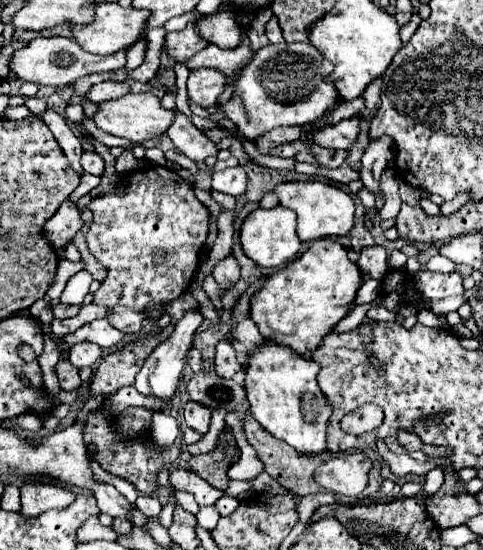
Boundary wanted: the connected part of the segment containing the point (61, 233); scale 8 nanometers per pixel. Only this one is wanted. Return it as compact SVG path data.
M68 200L58 208L58 212L44 224L44 238L54 246L60 248L66 242L74 238L74 234L82 228L82 218L80 212L76 210L74 204Z

